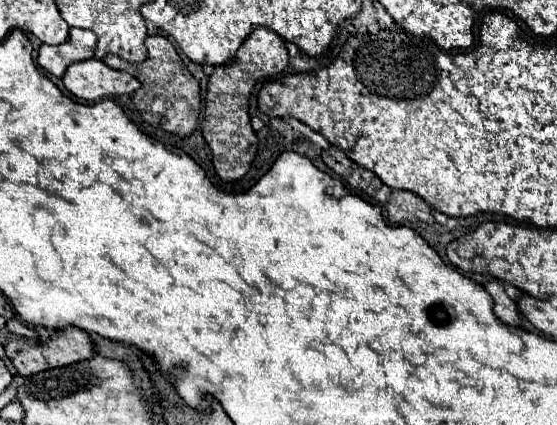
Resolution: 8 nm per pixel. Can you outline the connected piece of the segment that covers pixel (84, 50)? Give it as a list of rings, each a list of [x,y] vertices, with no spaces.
[[[70,29],[68,39],[62,45],[42,45],[38,49],[38,65],[52,73],[54,77],[62,77],[66,67],[94,55],[96,35],[86,29]]]

